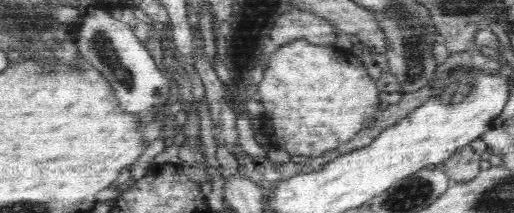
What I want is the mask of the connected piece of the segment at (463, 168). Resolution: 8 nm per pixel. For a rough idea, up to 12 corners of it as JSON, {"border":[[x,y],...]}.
{"border":[[468,144],[443,162],[453,183],[478,176],[483,163]]}

